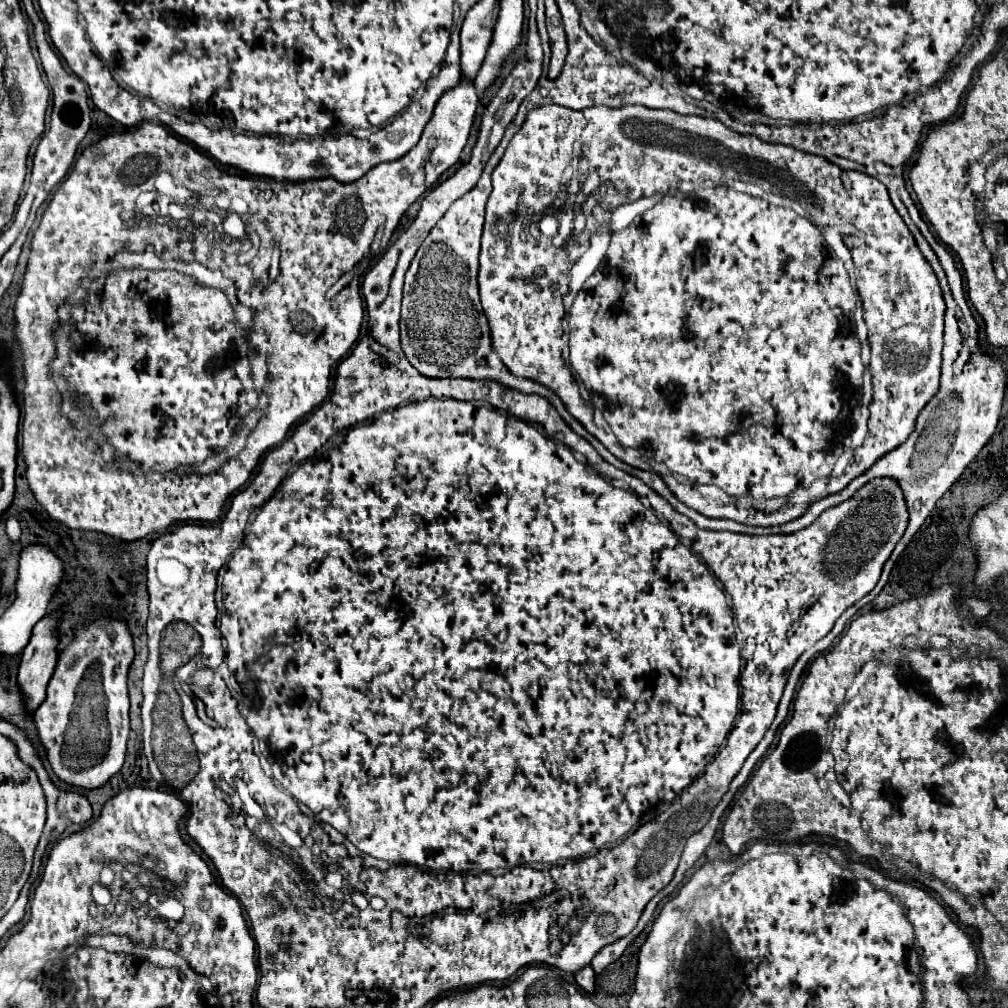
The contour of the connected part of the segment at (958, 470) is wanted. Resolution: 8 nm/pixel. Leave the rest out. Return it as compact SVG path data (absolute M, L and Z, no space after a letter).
M901 186L901 200L903 204L907 206L909 214L911 214L911 220L917 224L917 228L921 230L921 234L925 236L925 240L931 244L933 252L937 254L945 274L947 274L947 280L949 280L949 286L951 286L951 294L957 302L957 312L955 312L955 318L945 318L945 346L943 346L943 372L941 372L941 390L939 394L921 410L919 418L917 418L917 428L915 432L907 438L905 444L901 444L899 448L895 448L893 452L889 452L887 456L883 456L873 468L869 468L869 472L865 472L863 476L855 478L845 490L841 490L839 494L831 494L819 502L815 502L801 518L797 520L791 520L783 526L773 526L773 528L759 528L759 526L743 526L743 524L737 524L733 520L713 520L713 518L707 518L707 516L701 516L699 512L687 508L683 502L679 502L675 498L675 494L665 486L665 482L655 474L655 472L645 472L645 470L637 470L637 468L631 468L629 464L621 462L619 458L615 458L595 436L591 436L583 426L581 422L573 420L573 416L563 410L565 414L565 422L579 434L583 436L587 442L591 442L591 446L609 462L613 464L615 468L619 470L625 470L629 472L631 476L637 476L639 480L643 480L649 488L653 488L659 496L663 496L679 514L687 516L695 526L703 528L703 530L715 530L715 532L741 532L741 534L793 534L801 528L807 528L809 524L813 524L813 520L817 520L817 516L821 516L823 510L827 508L833 508L845 500L849 500L859 488L863 488L869 480L873 478L893 478L897 480L897 484L901 484L901 490L905 492L905 504L909 508L909 524L907 524L907 530L901 538L901 542L895 546L891 558L887 560L885 568L883 568L883 574L881 574L881 580L887 580L891 568L895 566L895 560L897 556L903 552L903 548L909 544L909 540L913 538L913 534L919 530L919 526L925 522L925 518L929 516L929 512L935 508L937 500L953 486L953 482L963 474L963 470L967 468L967 464L979 454L979 450L989 442L989 438L993 436L995 428L997 428L997 420L999 420L999 414L1001 414L1001 402L1003 402L1003 390L1005 390L1005 378L1007 378L1007 372L1005 368L985 356L979 348L977 348L977 322L971 314L971 308L965 300L965 294L963 294L963 284L961 284L961 274L957 272L955 268L955 262L951 258L951 254L935 240L935 236L929 232L929 226L921 220L921 214L919 210L915 208L909 192L905 190L905 186Z

